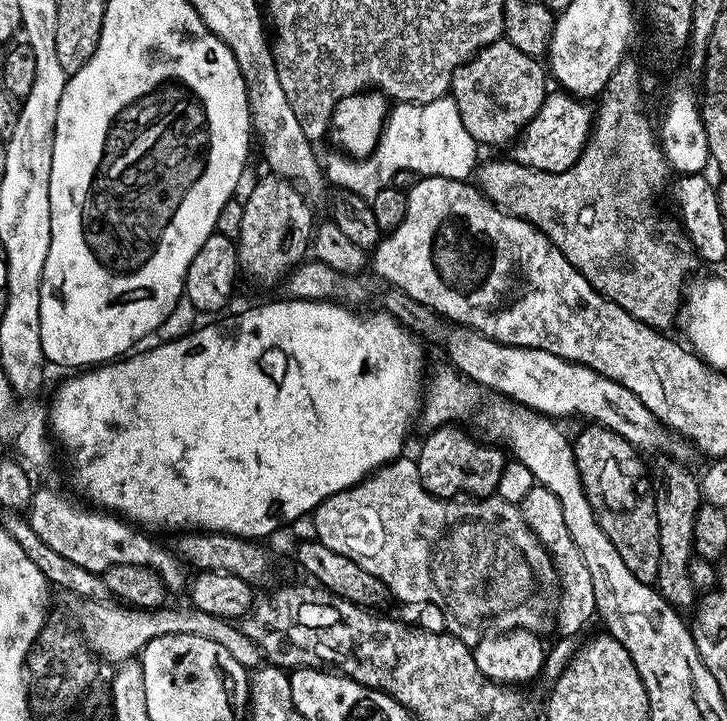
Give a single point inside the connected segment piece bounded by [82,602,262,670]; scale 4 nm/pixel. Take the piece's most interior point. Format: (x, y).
(116, 633)

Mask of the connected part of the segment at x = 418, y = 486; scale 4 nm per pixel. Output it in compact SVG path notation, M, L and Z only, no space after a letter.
M397 458L391 460L389 464L384 464L376 469L371 476L365 476L354 486L342 490L338 494L330 494L322 503L313 510L314 527L317 530L315 539L326 546L326 550L334 550L334 554L342 554L346 558L356 561L366 574L374 574L387 586L389 593L397 596L404 604L414 604L421 606L433 604L441 608L445 616L445 626L447 631L453 636L457 636L462 643L474 646L479 640L484 639L485 635L493 630L500 632L511 632L513 628L525 628L527 632L537 634L543 633L543 628L548 624L548 616L555 617L558 612L558 569L551 556L542 546L542 542L530 530L530 526L524 520L523 511L517 505L501 500L495 494L485 495L483 498L441 498L432 496L422 486L422 478L418 474L418 466L415 459Z

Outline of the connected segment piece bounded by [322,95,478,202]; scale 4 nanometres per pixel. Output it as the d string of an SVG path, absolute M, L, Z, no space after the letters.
M446 95L425 104L397 103L389 111L388 118L384 122L384 132L376 143L376 149L369 156L353 158L340 152L333 152L334 154L325 155L322 167L325 181L329 185L351 191L370 202L379 190L391 185L394 174L398 174L398 170L414 170L420 173L421 177L441 176L451 180L467 181L478 167L476 151L478 151L476 139L462 124L462 114L458 114L458 106L452 101L451 95Z

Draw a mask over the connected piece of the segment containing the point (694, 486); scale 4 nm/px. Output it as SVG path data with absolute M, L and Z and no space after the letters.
M664 460L660 464L660 488L655 493L658 514L658 574L655 587L677 610L691 609L698 600L698 589L690 580L690 562L694 555L694 518L702 503L700 480L680 464Z

